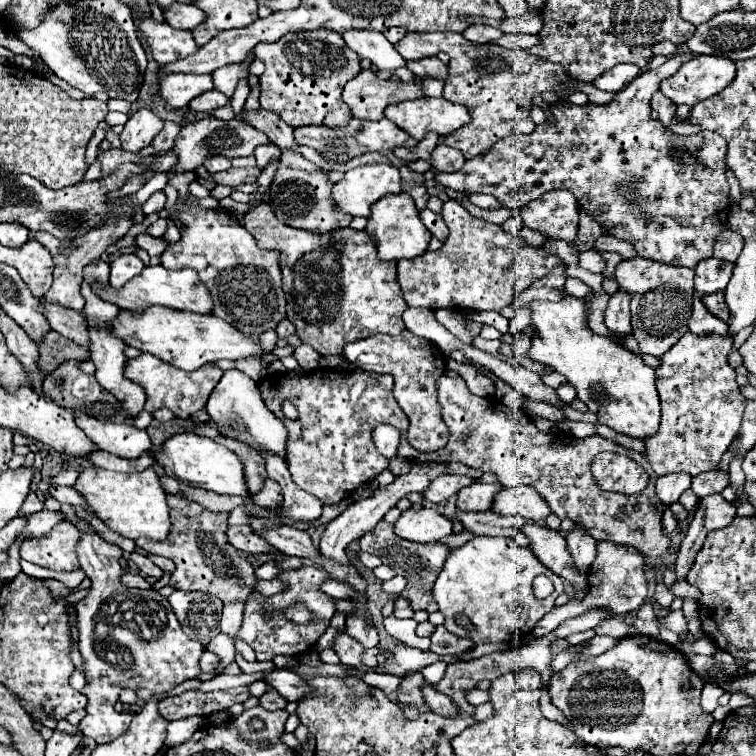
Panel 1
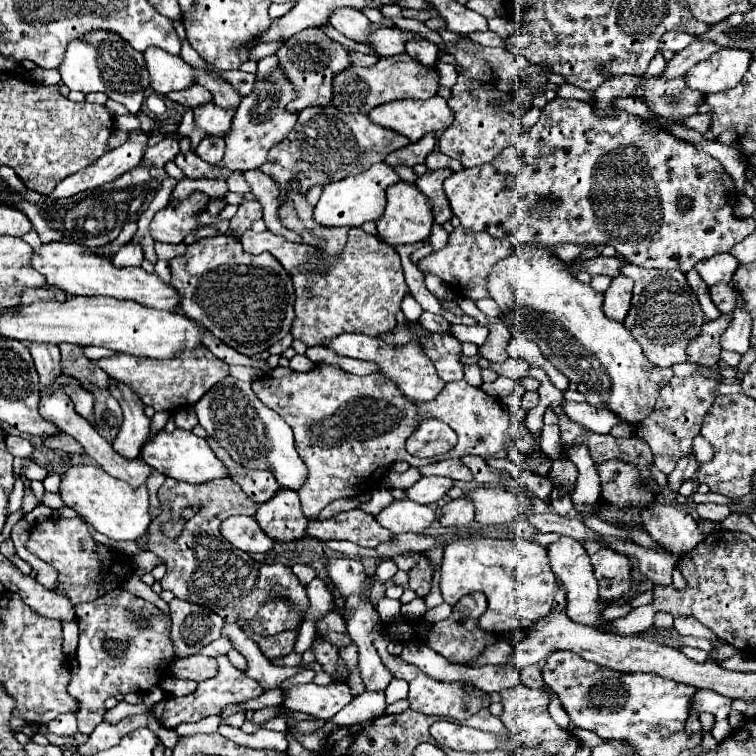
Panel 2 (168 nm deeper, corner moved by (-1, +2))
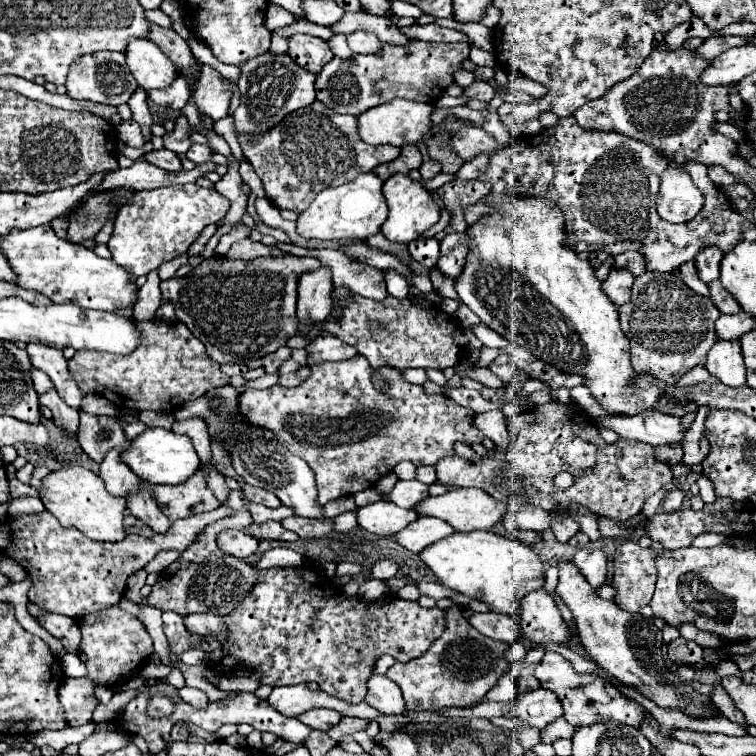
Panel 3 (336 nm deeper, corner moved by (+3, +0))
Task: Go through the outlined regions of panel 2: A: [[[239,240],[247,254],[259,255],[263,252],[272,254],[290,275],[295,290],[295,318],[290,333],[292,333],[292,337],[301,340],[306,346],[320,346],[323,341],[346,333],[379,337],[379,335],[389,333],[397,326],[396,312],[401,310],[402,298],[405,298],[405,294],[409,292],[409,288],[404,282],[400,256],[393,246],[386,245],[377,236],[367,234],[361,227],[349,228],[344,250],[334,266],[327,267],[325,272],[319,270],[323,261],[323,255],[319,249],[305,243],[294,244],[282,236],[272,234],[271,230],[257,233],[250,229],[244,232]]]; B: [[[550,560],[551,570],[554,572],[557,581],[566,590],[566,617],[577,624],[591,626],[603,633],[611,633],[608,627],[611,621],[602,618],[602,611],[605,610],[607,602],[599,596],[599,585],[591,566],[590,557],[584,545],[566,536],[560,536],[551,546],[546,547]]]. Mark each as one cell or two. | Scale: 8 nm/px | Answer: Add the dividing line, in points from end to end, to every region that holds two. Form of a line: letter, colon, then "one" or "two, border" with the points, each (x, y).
A: one
B: one

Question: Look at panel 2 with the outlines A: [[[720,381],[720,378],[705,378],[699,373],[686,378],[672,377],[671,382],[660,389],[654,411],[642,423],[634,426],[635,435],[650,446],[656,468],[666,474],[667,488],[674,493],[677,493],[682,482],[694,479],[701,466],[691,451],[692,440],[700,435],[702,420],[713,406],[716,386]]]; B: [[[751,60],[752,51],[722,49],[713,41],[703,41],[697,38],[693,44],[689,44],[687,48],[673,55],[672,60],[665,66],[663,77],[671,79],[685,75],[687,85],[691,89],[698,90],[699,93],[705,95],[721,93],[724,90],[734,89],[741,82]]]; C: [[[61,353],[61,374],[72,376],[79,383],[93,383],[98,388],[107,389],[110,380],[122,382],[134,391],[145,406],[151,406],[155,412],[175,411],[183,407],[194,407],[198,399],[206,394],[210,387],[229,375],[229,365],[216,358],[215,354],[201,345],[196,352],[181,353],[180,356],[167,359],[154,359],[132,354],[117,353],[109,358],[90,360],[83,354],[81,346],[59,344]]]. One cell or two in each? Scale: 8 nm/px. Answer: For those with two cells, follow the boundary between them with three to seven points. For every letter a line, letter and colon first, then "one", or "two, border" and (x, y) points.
A: two, border (690, 450), (675, 464), (667, 476)
B: two, border (719, 49), (694, 65), (685, 75)
C: two, border (90, 361), (97, 365), (110, 379)

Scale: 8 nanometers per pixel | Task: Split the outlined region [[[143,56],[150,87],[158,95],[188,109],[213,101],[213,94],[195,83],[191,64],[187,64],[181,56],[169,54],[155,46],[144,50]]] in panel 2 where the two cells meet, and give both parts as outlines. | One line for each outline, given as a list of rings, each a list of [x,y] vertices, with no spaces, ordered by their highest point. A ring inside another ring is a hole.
[[[158,47],[144,50],[144,61],[148,70],[150,87],[158,95],[184,90],[195,83],[191,64],[187,64],[179,55],[172,55]]]
[[[194,83],[194,85],[187,86],[184,90],[177,90],[165,94],[164,98],[168,98],[172,102],[177,102],[188,109],[193,109],[207,105],[208,102],[213,101],[213,94],[207,88],[204,88],[204,86]]]

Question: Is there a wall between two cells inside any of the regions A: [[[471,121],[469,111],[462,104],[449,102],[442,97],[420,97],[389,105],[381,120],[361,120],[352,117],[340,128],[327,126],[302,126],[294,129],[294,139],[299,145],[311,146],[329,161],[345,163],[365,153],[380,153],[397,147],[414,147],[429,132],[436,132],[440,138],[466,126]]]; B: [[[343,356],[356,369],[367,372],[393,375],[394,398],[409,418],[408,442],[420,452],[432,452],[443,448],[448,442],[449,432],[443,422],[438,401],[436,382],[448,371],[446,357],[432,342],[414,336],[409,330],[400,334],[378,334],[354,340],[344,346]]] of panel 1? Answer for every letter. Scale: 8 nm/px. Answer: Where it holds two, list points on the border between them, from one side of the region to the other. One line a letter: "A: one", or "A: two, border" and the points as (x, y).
A: two, border (383, 117), (390, 119), (398, 127), (418, 140)
B: one

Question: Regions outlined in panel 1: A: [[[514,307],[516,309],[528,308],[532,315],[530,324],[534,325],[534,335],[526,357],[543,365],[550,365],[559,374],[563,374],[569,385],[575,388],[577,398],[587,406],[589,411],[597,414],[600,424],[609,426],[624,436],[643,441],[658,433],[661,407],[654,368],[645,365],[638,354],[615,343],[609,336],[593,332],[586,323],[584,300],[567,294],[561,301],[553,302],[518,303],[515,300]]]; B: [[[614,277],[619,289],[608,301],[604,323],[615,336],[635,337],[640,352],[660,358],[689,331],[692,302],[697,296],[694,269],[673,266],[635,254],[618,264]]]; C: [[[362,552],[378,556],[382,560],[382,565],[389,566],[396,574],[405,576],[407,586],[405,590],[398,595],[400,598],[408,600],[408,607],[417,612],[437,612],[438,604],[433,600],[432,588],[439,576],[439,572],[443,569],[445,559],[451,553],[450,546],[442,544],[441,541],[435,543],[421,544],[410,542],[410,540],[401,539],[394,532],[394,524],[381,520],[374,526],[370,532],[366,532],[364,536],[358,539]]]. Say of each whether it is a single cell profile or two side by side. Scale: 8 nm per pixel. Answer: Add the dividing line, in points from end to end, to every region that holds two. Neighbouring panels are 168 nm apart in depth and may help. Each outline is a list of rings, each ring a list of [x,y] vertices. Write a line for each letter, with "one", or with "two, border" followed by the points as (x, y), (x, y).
A: one
B: two, border (619, 289), (630, 297), (629, 310), (632, 334)
C: one

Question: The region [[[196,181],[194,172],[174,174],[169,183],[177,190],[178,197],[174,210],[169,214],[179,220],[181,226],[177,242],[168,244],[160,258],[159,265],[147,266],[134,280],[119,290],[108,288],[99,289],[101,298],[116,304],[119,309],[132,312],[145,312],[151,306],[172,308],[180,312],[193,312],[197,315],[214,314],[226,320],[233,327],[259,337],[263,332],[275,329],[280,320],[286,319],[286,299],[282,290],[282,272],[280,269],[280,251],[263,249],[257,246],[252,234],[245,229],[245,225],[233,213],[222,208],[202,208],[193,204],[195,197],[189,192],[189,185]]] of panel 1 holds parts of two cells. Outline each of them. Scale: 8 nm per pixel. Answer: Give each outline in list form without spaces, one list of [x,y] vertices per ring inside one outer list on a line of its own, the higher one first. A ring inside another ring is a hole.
[[[184,172],[174,174],[170,177],[169,183],[177,190],[178,197],[174,210],[169,214],[179,220],[181,226],[179,239],[177,242],[168,244],[163,252],[160,263],[168,270],[179,270],[183,268],[193,268],[198,272],[202,283],[209,288],[213,297],[213,314],[222,320],[226,320],[233,327],[259,337],[263,332],[275,329],[280,320],[286,319],[286,299],[282,290],[282,272],[280,269],[280,251],[276,249],[263,249],[257,246],[257,242],[252,234],[245,229],[245,225],[234,216],[233,213],[222,208],[202,208],[193,204],[191,200],[195,197],[189,192],[189,185],[196,181],[194,172]]]
[[[159,265],[147,266],[143,272],[136,276],[134,280],[127,283],[119,290],[114,290],[110,285],[108,288],[99,289],[101,298],[110,303],[116,304],[119,309],[130,310],[132,312],[145,312],[151,306],[162,306],[172,308],[180,312],[193,312],[197,315],[207,315],[213,313],[213,297],[209,288],[202,283],[198,272],[193,268],[183,268],[179,270],[168,270]]]

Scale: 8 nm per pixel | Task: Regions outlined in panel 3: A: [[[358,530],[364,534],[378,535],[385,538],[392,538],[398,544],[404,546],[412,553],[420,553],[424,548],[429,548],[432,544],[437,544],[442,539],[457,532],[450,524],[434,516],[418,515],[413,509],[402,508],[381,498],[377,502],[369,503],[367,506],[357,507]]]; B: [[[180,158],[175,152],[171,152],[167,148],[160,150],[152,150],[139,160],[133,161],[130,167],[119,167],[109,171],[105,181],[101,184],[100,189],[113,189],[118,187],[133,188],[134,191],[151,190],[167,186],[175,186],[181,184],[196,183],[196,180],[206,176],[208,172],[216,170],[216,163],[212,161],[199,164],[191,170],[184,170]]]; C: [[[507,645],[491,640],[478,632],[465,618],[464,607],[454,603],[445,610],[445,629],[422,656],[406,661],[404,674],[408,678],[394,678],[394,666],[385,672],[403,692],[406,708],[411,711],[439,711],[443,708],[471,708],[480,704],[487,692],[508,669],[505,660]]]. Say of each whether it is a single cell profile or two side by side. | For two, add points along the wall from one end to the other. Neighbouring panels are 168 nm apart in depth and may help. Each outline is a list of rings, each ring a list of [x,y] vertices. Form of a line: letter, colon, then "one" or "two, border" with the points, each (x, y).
A: two, border (419, 516), (404, 527), (396, 537)
B: two, border (143, 159), (158, 165), (163, 170), (176, 171), (182, 169)
C: one

